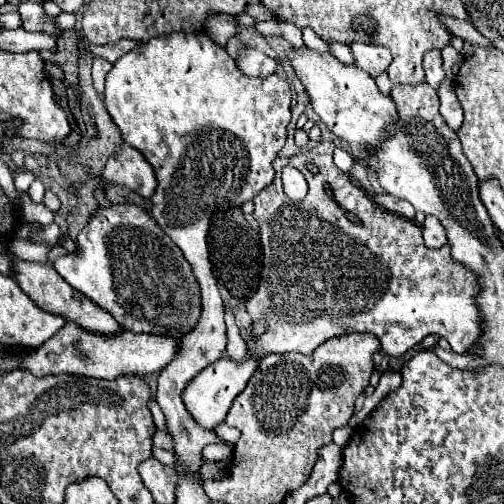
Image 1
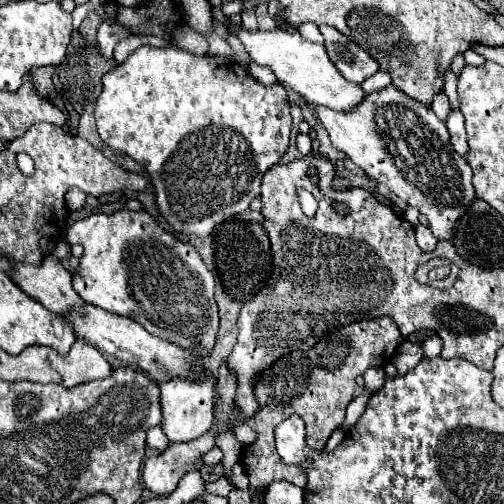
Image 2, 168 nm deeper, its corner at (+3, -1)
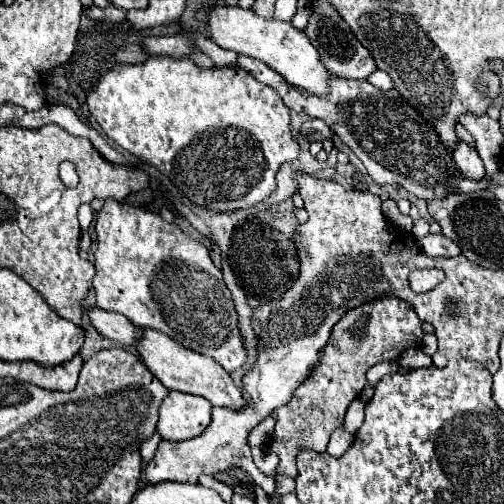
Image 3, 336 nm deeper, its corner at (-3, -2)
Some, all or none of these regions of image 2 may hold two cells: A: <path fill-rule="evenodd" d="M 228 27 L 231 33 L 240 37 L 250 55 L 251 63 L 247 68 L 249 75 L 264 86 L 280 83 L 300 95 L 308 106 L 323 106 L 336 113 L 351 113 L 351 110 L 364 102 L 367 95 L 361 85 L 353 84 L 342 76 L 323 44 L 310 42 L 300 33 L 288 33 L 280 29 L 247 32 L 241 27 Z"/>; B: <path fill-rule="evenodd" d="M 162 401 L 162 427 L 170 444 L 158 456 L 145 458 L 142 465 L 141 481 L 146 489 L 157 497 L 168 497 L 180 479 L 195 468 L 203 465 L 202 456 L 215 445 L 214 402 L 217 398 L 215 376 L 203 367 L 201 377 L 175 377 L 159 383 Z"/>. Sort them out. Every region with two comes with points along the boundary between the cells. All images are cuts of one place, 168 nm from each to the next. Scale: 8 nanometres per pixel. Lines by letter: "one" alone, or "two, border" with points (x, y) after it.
A: two, border (251, 63), (254, 62), (267, 66), (272, 71), (277, 82)
B: two, border (214, 428), (209, 429), (202, 436), (195, 439), (170, 443)

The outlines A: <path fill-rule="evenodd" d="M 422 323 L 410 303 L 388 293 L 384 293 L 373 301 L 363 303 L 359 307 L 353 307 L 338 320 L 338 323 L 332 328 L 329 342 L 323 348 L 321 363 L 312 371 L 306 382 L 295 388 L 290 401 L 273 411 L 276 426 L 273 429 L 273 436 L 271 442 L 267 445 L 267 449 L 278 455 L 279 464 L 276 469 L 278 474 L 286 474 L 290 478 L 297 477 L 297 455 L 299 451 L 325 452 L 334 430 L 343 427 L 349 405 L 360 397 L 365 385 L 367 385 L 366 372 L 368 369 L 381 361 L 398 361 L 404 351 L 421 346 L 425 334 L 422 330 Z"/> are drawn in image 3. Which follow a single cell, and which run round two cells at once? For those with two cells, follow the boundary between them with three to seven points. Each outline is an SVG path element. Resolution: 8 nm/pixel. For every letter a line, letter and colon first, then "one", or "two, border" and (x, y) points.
A: one

